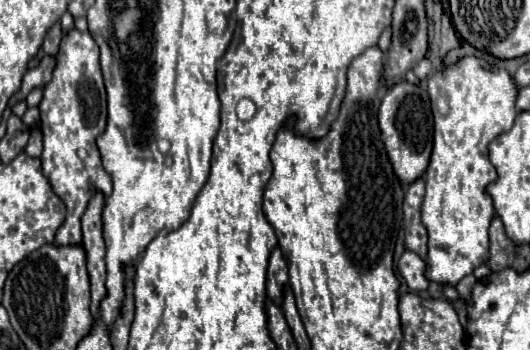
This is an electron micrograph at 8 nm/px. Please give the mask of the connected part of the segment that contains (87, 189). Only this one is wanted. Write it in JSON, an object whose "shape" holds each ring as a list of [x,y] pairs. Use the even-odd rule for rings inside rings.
{"shape":[[[76,28],[68,30],[62,36],[56,60],[54,76],[44,86],[44,98],[40,102],[40,130],[44,134],[42,168],[56,196],[60,196],[68,208],[66,222],[56,232],[54,244],[78,244],[82,242],[80,218],[90,196],[96,190],[106,196],[110,194],[110,176],[104,172],[100,152],[96,148],[96,136],[106,126],[106,90],[100,72],[100,50],[90,32],[80,32]]]}

